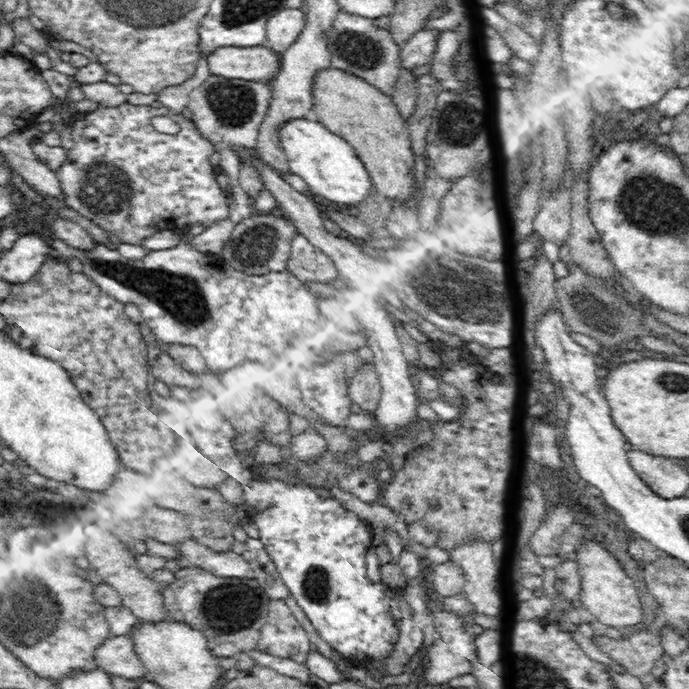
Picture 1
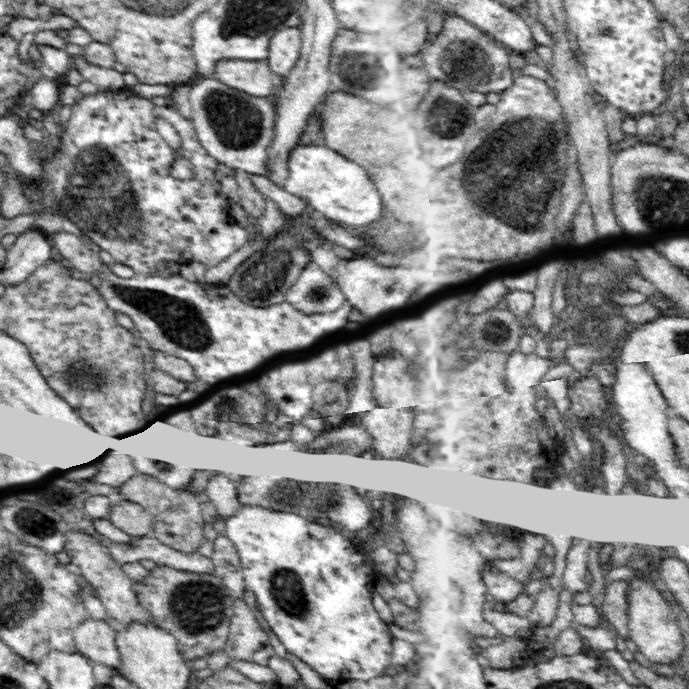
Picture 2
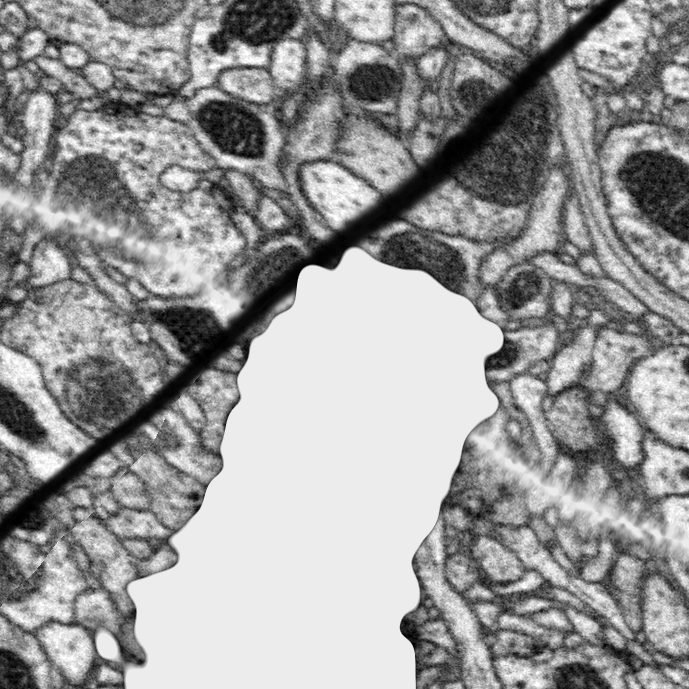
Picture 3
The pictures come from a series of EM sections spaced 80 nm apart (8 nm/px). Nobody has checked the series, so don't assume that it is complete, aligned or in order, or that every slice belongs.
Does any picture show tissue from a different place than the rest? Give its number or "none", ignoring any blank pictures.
none

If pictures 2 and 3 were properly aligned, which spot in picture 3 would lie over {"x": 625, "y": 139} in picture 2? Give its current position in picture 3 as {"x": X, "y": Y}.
{"x": 614, "y": 119}

